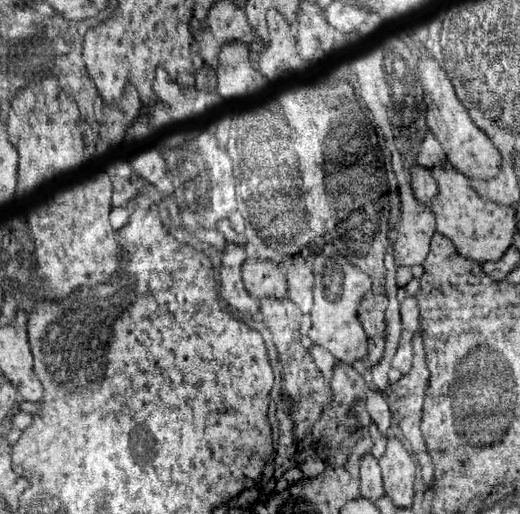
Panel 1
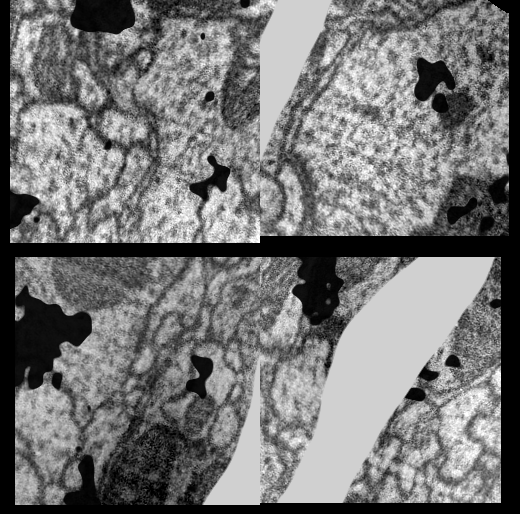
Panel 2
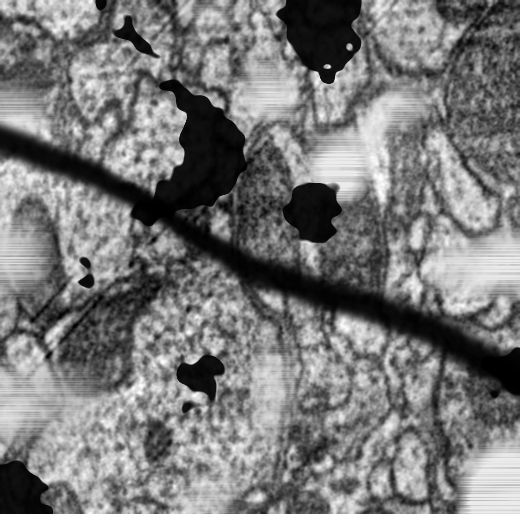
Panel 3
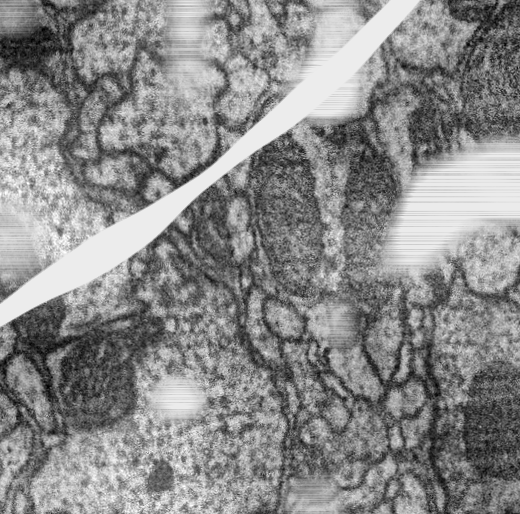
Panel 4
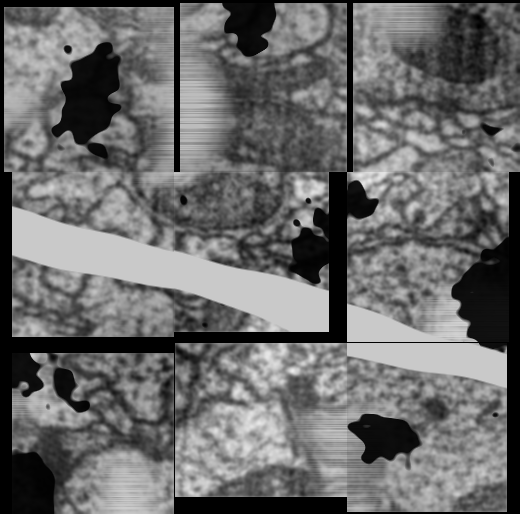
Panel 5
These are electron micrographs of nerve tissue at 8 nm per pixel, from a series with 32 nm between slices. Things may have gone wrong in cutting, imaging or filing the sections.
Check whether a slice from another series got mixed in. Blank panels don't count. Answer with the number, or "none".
none

